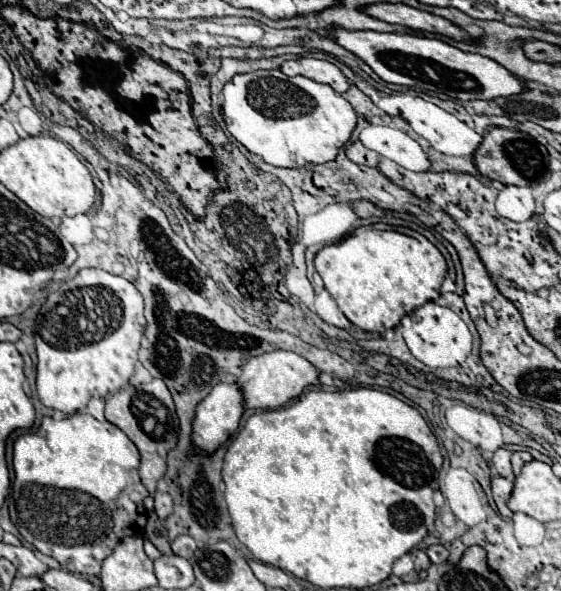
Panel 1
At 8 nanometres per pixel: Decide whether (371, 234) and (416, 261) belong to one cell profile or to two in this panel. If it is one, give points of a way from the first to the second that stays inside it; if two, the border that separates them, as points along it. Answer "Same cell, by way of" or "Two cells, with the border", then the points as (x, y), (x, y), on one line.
Same cell, by way of (409, 256)

